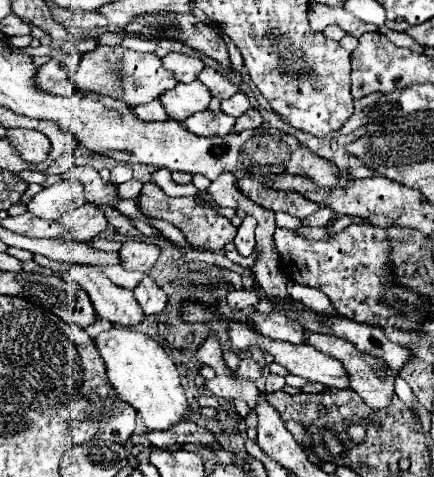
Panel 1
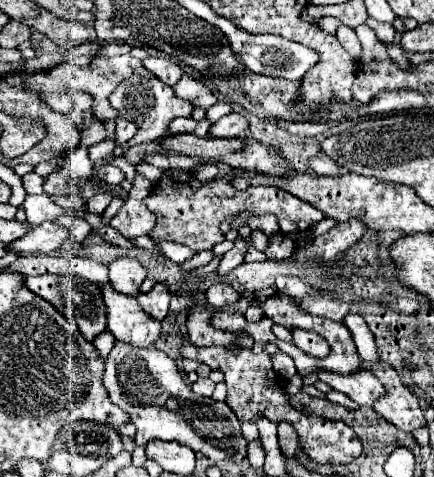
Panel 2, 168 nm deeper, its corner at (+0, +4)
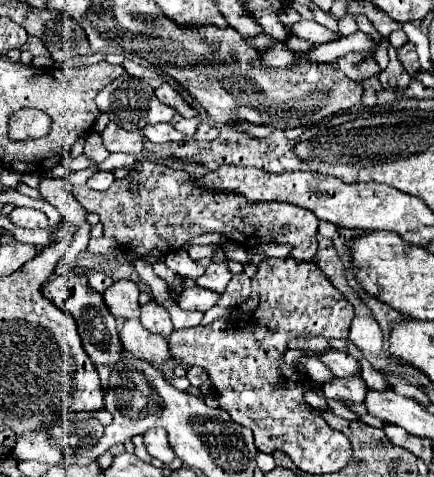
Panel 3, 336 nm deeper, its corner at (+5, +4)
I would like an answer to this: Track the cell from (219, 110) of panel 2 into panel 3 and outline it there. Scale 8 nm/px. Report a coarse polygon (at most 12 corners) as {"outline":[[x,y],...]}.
{"outline":[[199,118],[179,120],[175,124],[179,132],[193,138]]}

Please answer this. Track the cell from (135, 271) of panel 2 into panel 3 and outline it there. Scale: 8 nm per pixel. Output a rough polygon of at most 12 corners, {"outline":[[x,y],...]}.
{"outline":[[117,280],[103,294],[117,320],[139,320],[139,288]]}

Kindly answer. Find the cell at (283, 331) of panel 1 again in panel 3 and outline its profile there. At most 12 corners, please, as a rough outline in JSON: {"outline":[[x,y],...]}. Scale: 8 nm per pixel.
{"outline":[[331,350],[321,362],[337,376],[359,376],[359,364],[347,352]]}

